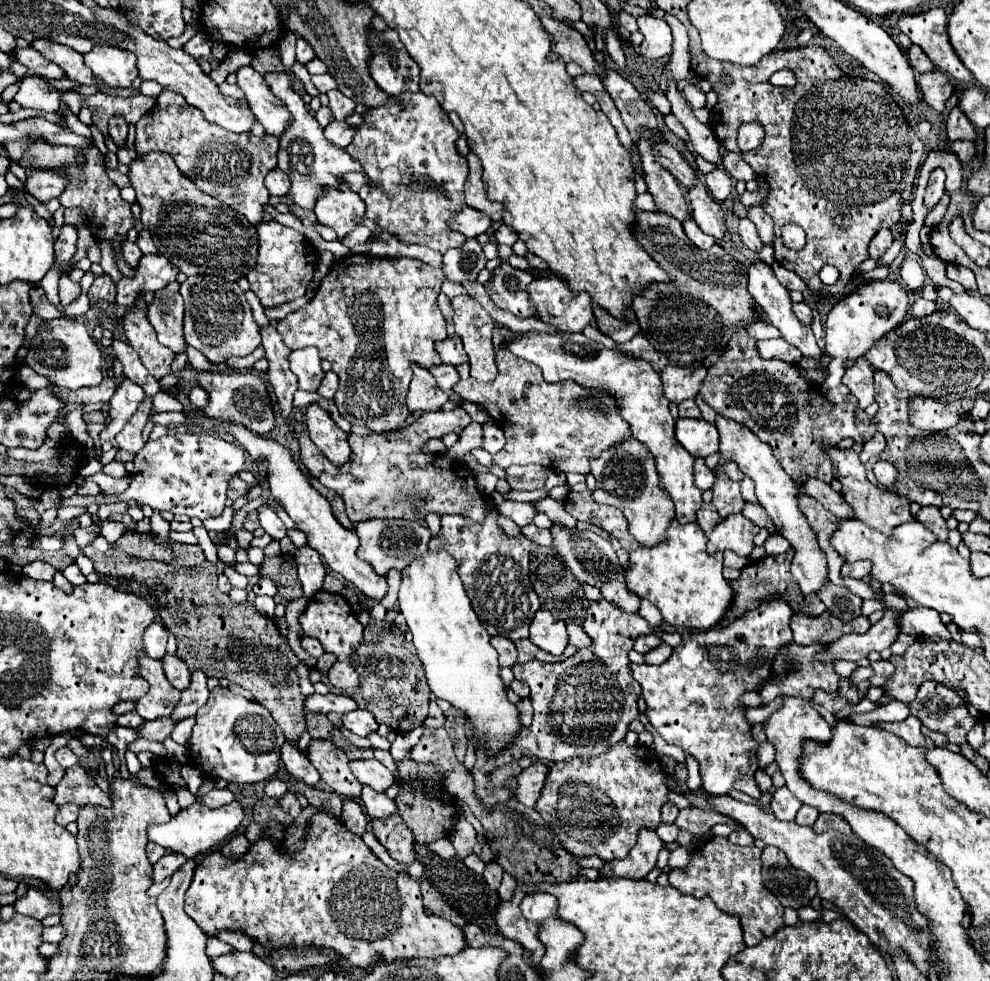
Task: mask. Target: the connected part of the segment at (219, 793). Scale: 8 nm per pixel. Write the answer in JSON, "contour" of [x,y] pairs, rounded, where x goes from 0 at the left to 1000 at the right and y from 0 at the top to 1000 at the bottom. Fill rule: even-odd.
{"contour":[[[214,804],[208,810],[198,810],[198,817],[208,823],[224,823],[226,819],[234,819],[236,810],[232,804]]]}

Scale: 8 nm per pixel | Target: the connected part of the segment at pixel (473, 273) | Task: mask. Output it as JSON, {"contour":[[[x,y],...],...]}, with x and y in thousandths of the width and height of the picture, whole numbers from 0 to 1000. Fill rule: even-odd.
{"contour":[[[473,244],[467,252],[455,254],[446,262],[446,276],[453,286],[469,288],[469,286],[481,286],[483,278],[491,270],[491,262],[487,258],[487,252],[481,248],[481,244]]]}

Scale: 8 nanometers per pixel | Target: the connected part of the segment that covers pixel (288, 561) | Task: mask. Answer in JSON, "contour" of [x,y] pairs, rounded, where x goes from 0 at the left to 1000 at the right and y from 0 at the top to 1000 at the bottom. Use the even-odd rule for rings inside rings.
{"contour":[[[281,566],[269,568],[263,576],[263,586],[277,592],[281,602],[289,602],[289,613],[305,609],[305,596],[299,588],[299,574],[295,566]]]}

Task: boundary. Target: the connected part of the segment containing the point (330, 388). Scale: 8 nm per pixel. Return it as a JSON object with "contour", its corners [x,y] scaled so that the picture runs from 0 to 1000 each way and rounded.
{"contour":[[[331,378],[321,394],[321,403],[327,405],[327,407],[337,407],[337,401],[341,399],[341,382],[337,378]]]}

